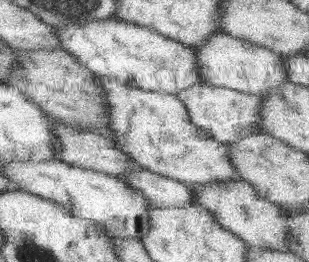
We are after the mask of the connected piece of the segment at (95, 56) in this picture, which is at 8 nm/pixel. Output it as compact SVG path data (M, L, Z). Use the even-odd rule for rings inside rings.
M118 18L95 22L78 20L71 26L58 27L58 34L62 39L61 50L71 53L97 76L124 80L131 87L178 95L204 81L195 48L150 27L127 23Z

